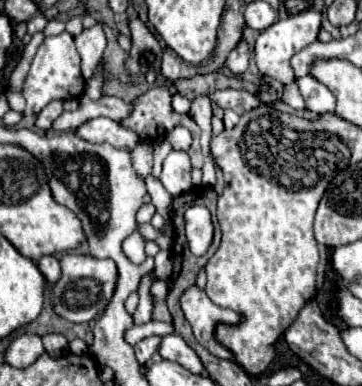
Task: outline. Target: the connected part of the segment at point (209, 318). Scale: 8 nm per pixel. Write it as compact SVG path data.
M190 286L180 296L180 308L182 308L188 324L192 326L192 332L194 332L196 340L212 356L226 358L226 360L234 358L232 352L228 348L224 348L222 344L218 344L216 338L214 338L216 324L236 324L236 322L240 322L240 316L234 310L216 306L214 302L210 302L206 292L200 290L198 286Z

